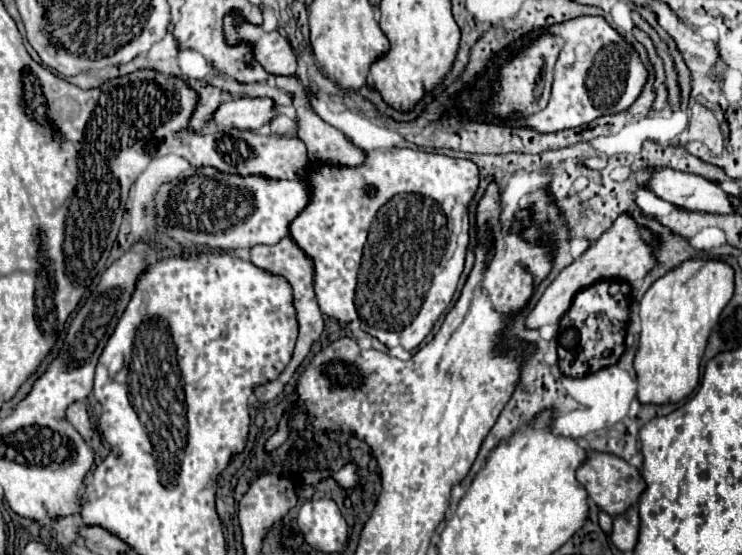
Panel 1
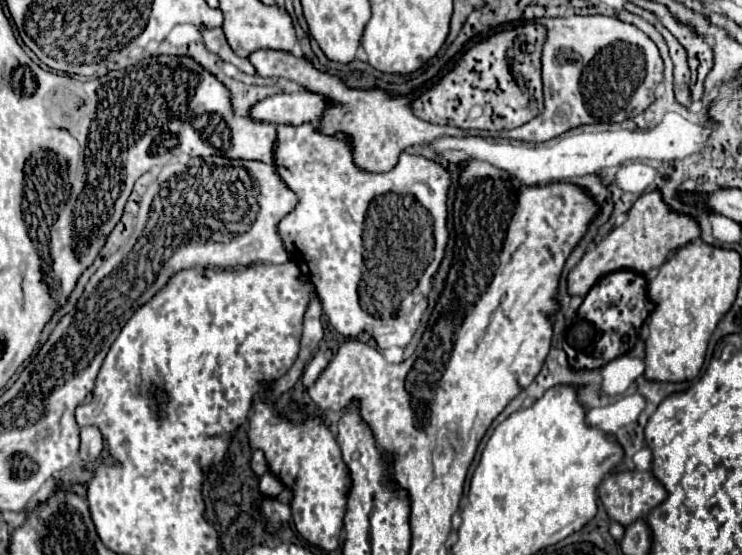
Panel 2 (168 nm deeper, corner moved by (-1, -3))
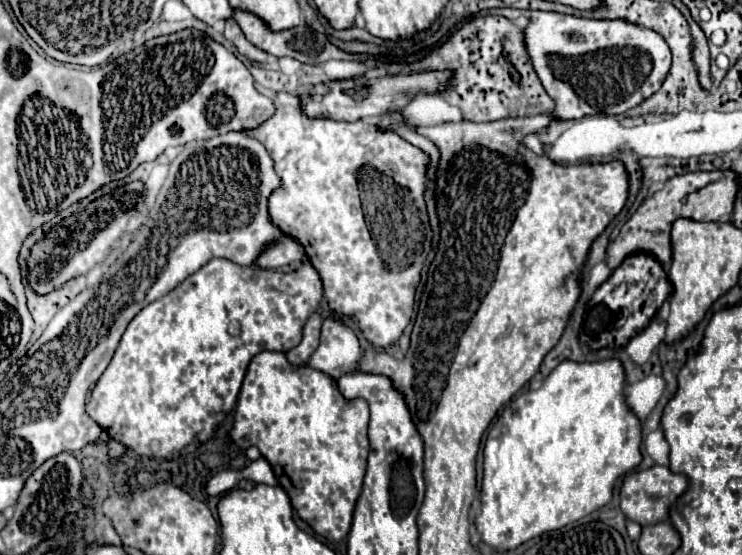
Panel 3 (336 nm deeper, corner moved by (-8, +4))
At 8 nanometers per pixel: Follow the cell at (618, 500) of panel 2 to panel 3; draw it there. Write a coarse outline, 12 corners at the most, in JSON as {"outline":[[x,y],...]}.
{"outline":[[667,466],[629,472],[623,514],[645,526],[667,518],[687,476]]}

